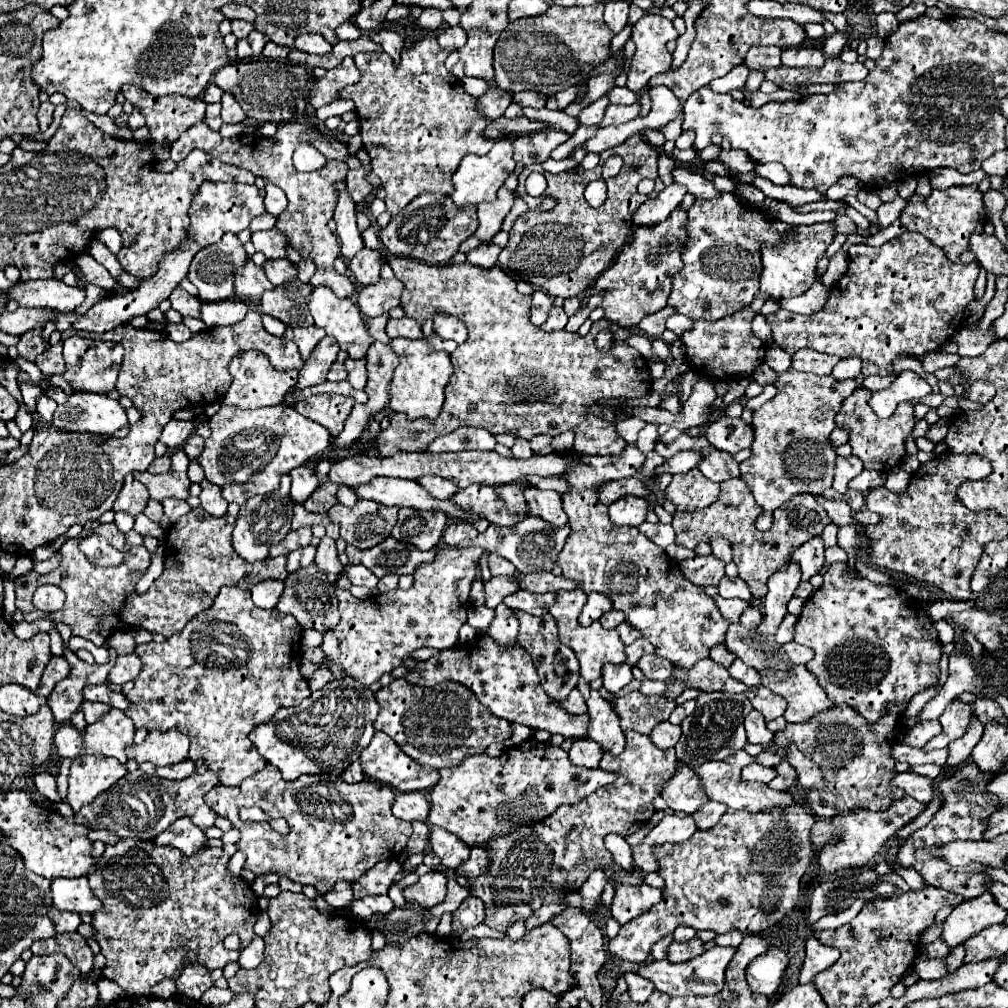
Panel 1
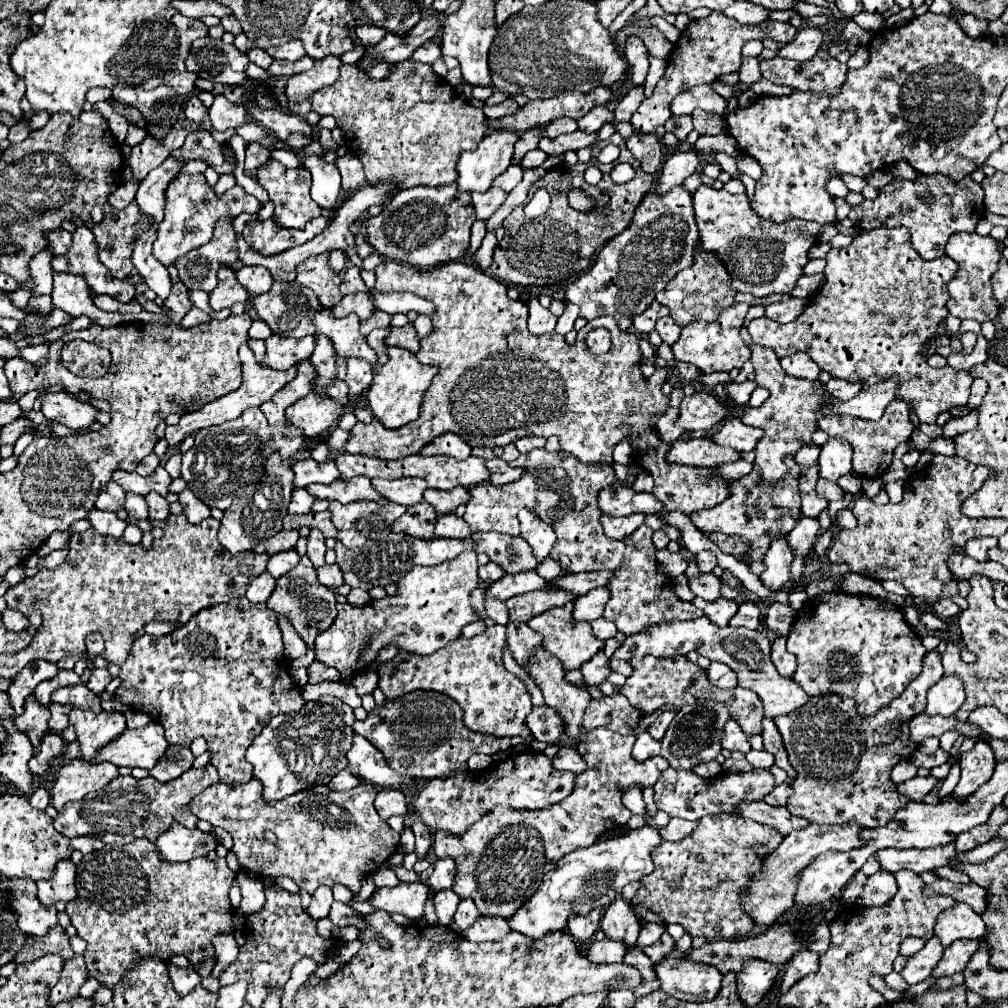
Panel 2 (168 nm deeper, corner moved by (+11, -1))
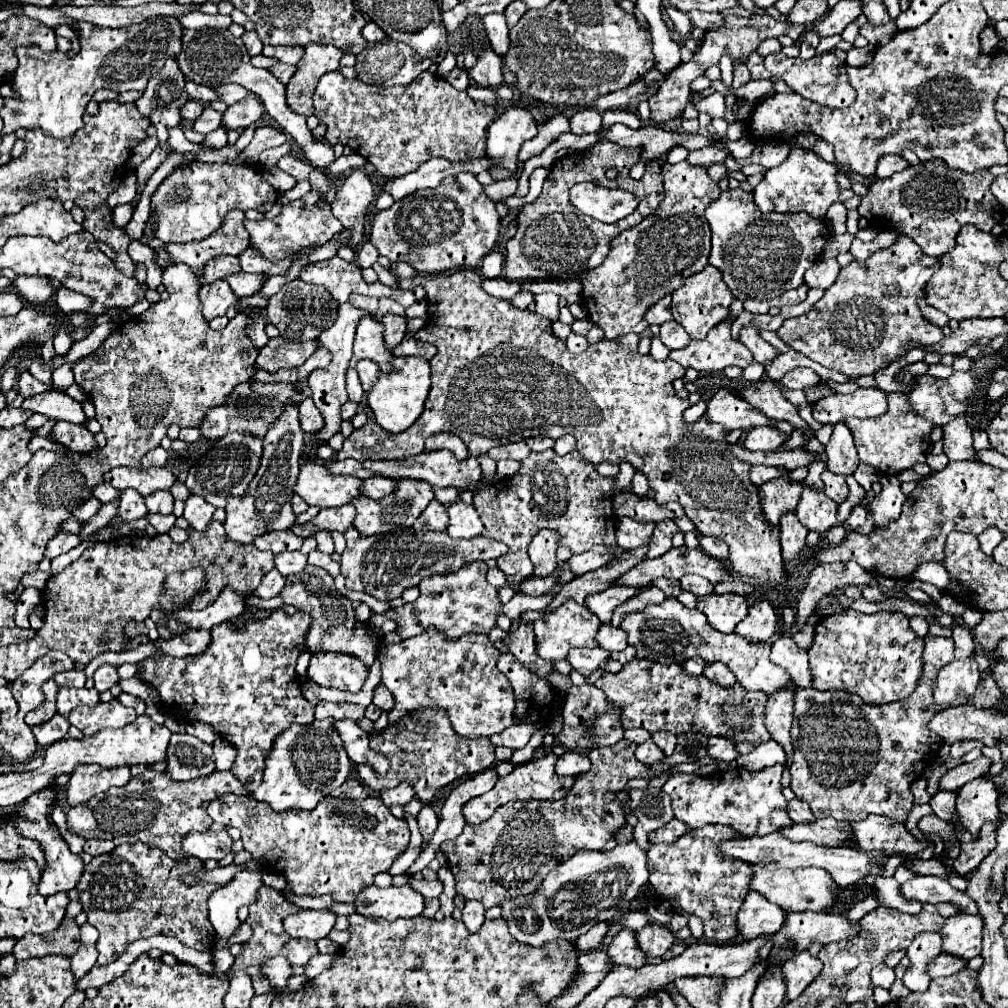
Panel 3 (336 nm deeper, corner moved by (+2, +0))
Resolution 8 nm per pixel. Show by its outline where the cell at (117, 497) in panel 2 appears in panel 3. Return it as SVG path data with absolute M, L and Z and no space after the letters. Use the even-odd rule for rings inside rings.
M104 482L104 484L100 484L100 486L96 486L96 488L92 490L92 496L98 498L102 504L112 502L114 498L118 498L118 494L120 494L120 492L118 492L114 486L110 486L108 482Z

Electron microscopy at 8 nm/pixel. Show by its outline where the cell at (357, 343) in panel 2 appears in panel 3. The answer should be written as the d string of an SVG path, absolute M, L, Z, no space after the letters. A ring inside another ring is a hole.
M364 316L358 324L356 330L356 348L354 348L356 358L368 358L380 366L382 372L394 370L390 366L392 352L386 348L384 338L382 338L382 324L370 316Z

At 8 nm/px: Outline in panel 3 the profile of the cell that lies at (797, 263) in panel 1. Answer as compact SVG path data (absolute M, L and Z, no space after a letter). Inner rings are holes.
M726 190L716 202L706 208L706 220L712 228L712 254L708 264L722 272L722 278L736 300L774 300L786 290L804 284L804 272L818 260L828 242L828 224L824 220L810 218L810 214L762 214L754 206L752 192Z

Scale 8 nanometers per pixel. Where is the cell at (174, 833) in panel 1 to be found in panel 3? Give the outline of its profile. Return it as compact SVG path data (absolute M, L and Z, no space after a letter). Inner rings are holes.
M206 830L206 832L192 832L184 838L182 842L184 846L184 852L188 856L194 856L194 858L200 858L202 862L212 858L212 860L222 860L228 852L230 852L230 846L232 846L232 838L226 830L220 830L220 832L212 832L212 830Z

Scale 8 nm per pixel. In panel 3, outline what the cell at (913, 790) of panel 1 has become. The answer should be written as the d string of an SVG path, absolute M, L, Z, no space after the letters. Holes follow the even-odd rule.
M980 756L974 762L964 762L956 768L952 768L940 782L940 790L956 790L962 788L966 782L980 778L980 776L988 776L992 762L986 756Z

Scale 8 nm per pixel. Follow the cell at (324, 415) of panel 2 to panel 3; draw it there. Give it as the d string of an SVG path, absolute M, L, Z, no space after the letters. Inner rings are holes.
M306 398L298 404L298 410L300 410L300 424L302 424L302 430L306 434L314 434L318 430L322 430L324 426L324 418L320 414L320 410L314 406L314 400L312 398Z

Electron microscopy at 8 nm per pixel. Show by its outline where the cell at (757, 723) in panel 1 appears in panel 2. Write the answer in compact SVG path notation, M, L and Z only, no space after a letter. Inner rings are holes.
M731 719L731 721L725 725L723 749L729 749L729 751L743 751L743 753L747 753L747 751L751 749L749 737L745 735L745 731L741 731L741 727L737 727L737 721L735 721L735 719Z

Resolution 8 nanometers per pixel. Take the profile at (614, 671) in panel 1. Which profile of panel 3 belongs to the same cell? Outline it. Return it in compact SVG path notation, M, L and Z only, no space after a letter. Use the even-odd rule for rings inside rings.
M574 648L574 650L570 650L566 660L570 662L570 666L576 672L588 676L590 672L594 672L600 666L600 662L604 662L608 658L610 658L610 652L606 652L602 648Z

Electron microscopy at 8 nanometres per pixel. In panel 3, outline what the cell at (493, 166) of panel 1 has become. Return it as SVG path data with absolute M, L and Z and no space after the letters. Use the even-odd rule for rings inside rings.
M526 108L504 110L488 128L486 154L494 160L494 166L518 170L520 146L538 134L536 122Z

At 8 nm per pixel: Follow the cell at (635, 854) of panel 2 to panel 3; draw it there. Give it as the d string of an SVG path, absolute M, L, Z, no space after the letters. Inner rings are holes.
M634 840L628 844L618 844L610 852L578 850L574 856L546 874L534 894L502 902L502 918L518 942L528 942L530 946L542 946L542 942L556 938L574 942L598 920L610 922L626 902L632 902L638 896L646 882L646 852L642 852Z

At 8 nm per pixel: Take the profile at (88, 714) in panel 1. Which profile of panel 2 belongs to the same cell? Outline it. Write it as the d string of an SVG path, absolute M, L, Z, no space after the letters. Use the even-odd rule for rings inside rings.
M53 703L53 705L49 707L49 711L51 711L49 731L61 733L61 731L69 725L69 709L71 709L71 707L63 707L63 705L57 705L57 703Z

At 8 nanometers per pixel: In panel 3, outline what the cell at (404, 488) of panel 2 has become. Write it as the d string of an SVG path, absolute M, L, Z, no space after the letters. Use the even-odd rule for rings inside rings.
M372 476L362 482L362 494L374 500L384 498L386 494L394 492L394 488L396 488L396 482L390 478L382 478L382 476Z

